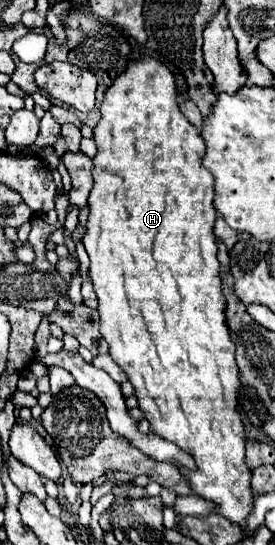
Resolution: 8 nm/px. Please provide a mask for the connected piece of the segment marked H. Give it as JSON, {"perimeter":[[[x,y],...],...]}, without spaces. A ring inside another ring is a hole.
{"perimeter":[[[142,56],[136,60],[130,60],[124,74],[120,74],[112,86],[106,90],[102,106],[100,106],[100,120],[94,128],[94,142],[98,146],[98,154],[94,156],[94,188],[88,198],[90,206],[90,216],[86,224],[86,234],[84,234],[84,246],[90,256],[90,278],[98,296],[98,312],[100,312],[100,334],[110,346],[110,356],[114,362],[128,374],[136,396],[140,400],[140,408],[144,410],[146,418],[152,424],[152,432],[162,436],[164,440],[174,442],[180,446],[184,452],[188,452],[194,460],[198,470],[188,472],[182,470],[182,474],[190,480],[194,494],[212,500],[218,504],[216,514],[226,516],[228,520],[244,526],[246,516],[252,512],[252,492],[250,492],[250,470],[244,464],[244,424],[238,412],[238,388],[240,388],[240,372],[234,362],[234,344],[230,340],[230,332],[226,328],[226,318],[224,318],[224,308],[226,300],[220,290],[220,270],[218,270],[218,246],[216,246],[216,236],[214,236],[214,220],[216,220],[216,208],[212,206],[214,202],[214,182],[212,174],[202,166],[204,158],[204,140],[200,138],[200,132],[196,126],[188,122],[188,118],[180,112],[178,106],[178,90],[176,90],[176,80],[174,74],[156,58]]]}

